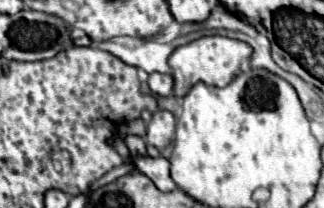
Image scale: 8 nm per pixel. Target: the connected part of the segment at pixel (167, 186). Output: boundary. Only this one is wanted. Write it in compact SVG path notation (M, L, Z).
M132 156L130 160L138 166L138 170L142 174L146 174L158 186L158 190L170 192L176 188L174 180L170 178L170 162L166 158L162 158L162 156L160 158L150 158L150 156L136 158L136 156Z

